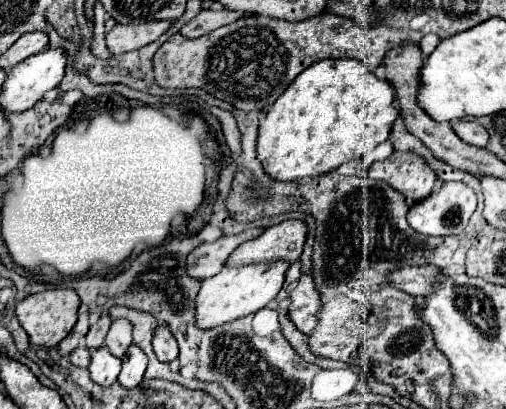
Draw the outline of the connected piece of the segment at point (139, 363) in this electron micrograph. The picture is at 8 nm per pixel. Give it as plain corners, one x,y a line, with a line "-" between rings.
132,344
128,348
128,352
126,352
126,358
122,360
122,372
118,376
118,384
122,388
126,388
126,390
136,388
142,382
142,378
144,378
146,364
148,364
146,354
138,346

